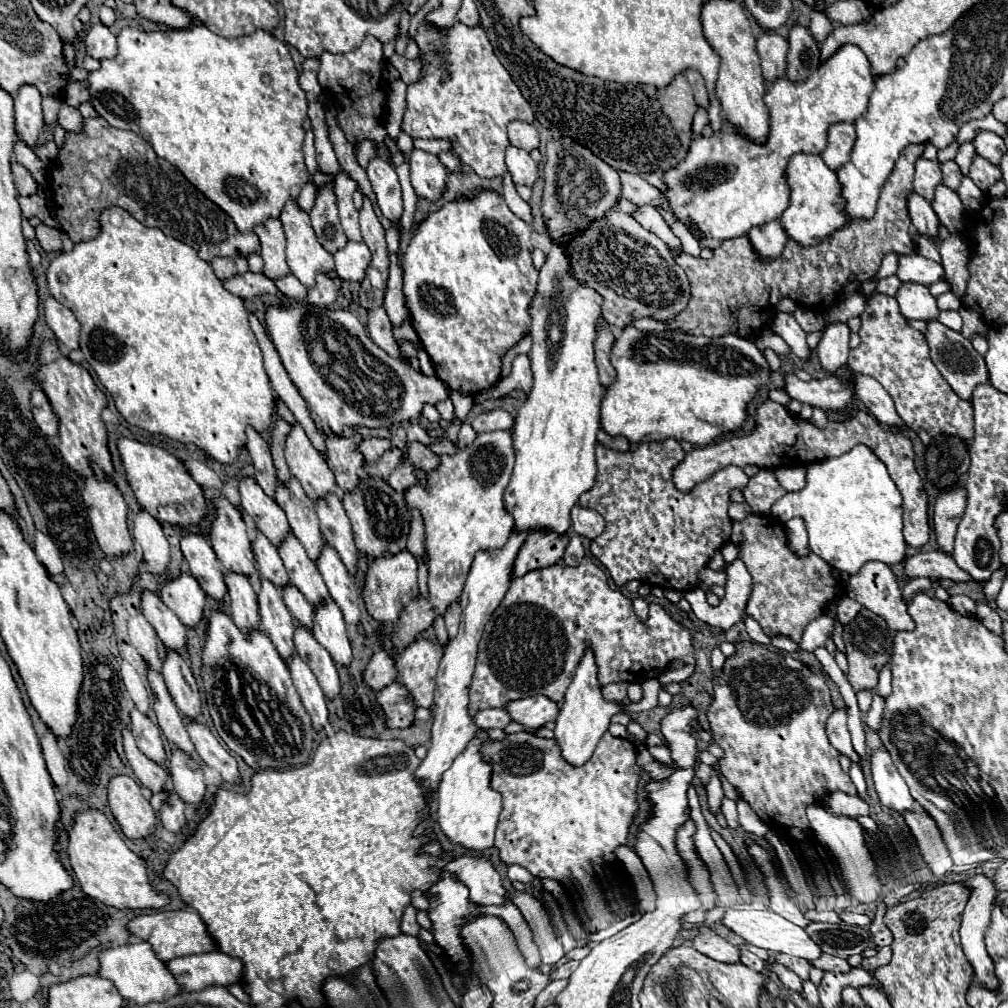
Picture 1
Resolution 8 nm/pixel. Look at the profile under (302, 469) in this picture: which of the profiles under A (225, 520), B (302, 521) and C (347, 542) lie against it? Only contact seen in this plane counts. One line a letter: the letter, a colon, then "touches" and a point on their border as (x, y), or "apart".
A: apart
B: touches (303, 489)
C: touches (324, 495)

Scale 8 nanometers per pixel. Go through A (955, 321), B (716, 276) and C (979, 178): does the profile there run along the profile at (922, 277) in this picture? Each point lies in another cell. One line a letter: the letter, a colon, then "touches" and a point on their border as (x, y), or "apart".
A: apart
B: touches (906, 253)
C: apart

